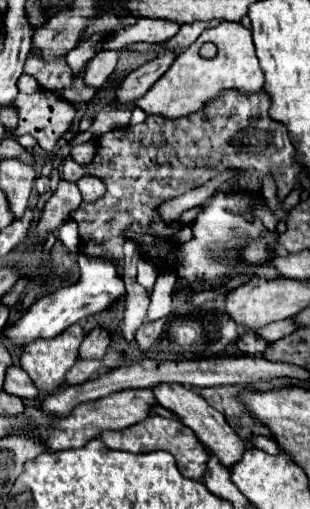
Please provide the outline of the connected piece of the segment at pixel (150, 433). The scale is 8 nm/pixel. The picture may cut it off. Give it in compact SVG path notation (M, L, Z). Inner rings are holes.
M153 415L137 425L131 425L123 431L113 431L113 433L103 433L101 441L109 447L109 449L119 449L119 451L133 451L133 453L149 453L149 451L169 451L175 459L177 459L177 467L181 471L183 477L189 479L201 479L205 473L205 465L209 461L209 453L205 451L205 447L199 443L199 439L195 437L195 433L185 427L181 421L177 419L167 419L167 417L159 417Z

